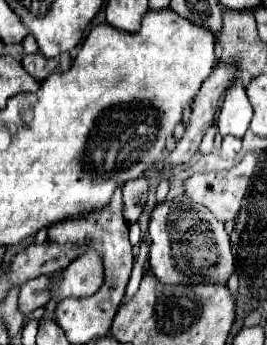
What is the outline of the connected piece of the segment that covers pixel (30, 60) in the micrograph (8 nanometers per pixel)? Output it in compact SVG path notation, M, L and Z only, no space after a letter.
M32 53L32 55L24 55L22 59L22 65L24 69L36 79L36 81L44 81L50 73L56 73L56 71L64 71L64 57L44 57L42 53Z

